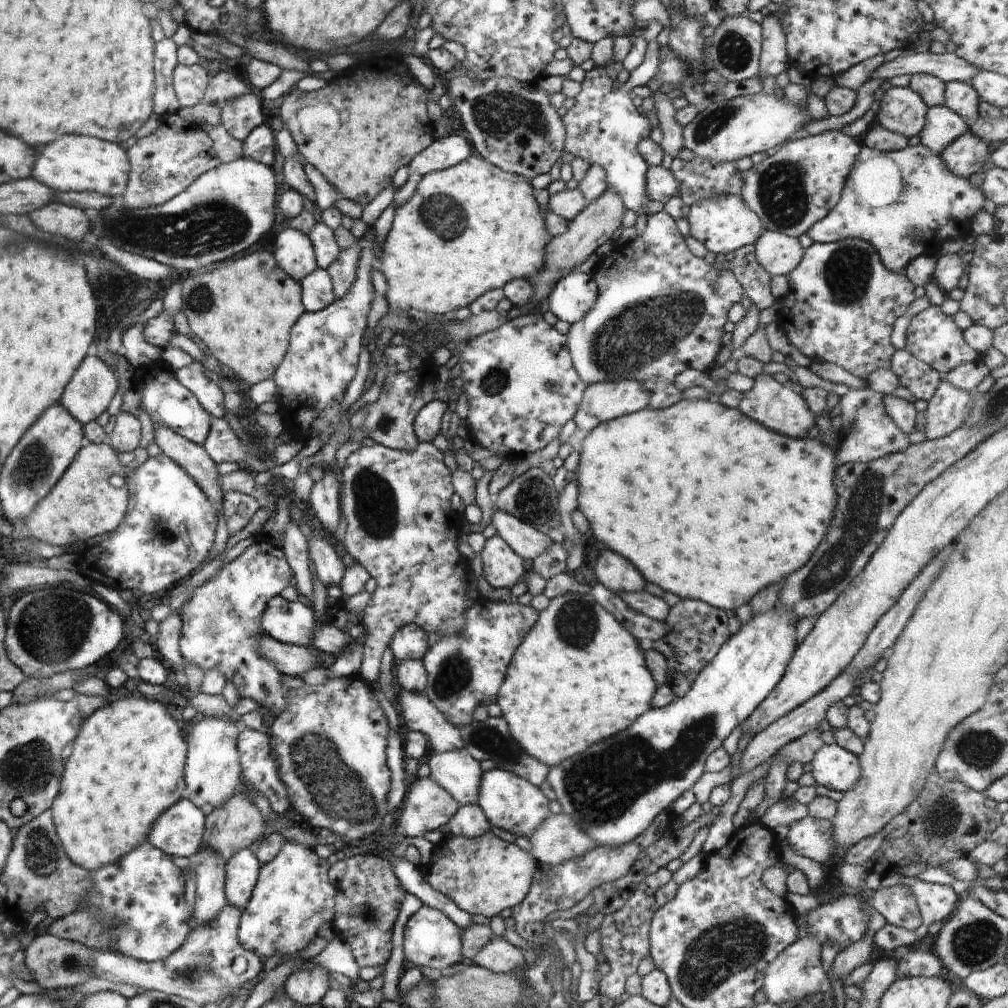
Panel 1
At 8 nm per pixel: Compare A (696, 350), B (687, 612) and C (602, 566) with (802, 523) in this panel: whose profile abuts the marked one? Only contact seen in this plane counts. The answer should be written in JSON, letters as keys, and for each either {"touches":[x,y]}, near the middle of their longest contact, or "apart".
{"A":{"touches":[664,407]},"B":{"touches":[708,603]},"C":{"touches":[630,562]}}

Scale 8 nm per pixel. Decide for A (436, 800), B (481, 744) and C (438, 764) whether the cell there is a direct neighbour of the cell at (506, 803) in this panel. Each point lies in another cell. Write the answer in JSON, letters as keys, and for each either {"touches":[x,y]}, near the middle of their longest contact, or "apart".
{"A":"apart","B":{"touches":[518,776]},"C":{"touches":[479,788]}}

